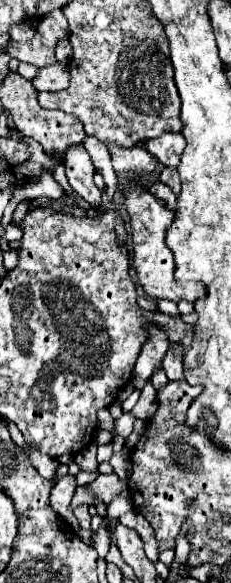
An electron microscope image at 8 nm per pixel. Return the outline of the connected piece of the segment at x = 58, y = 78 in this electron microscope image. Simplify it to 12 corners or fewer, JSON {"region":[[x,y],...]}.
{"region":[[57,62],[39,69],[33,85],[37,91],[69,87],[69,67]]}

